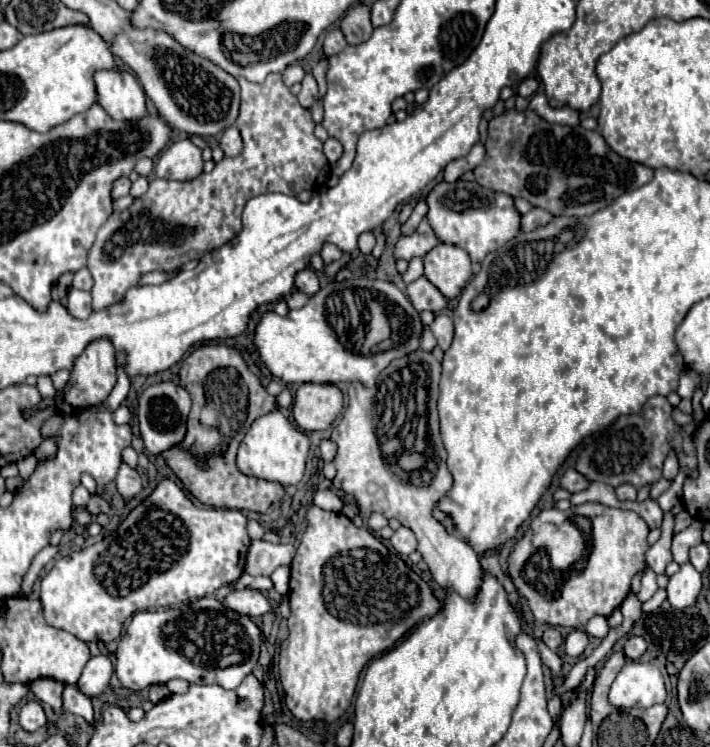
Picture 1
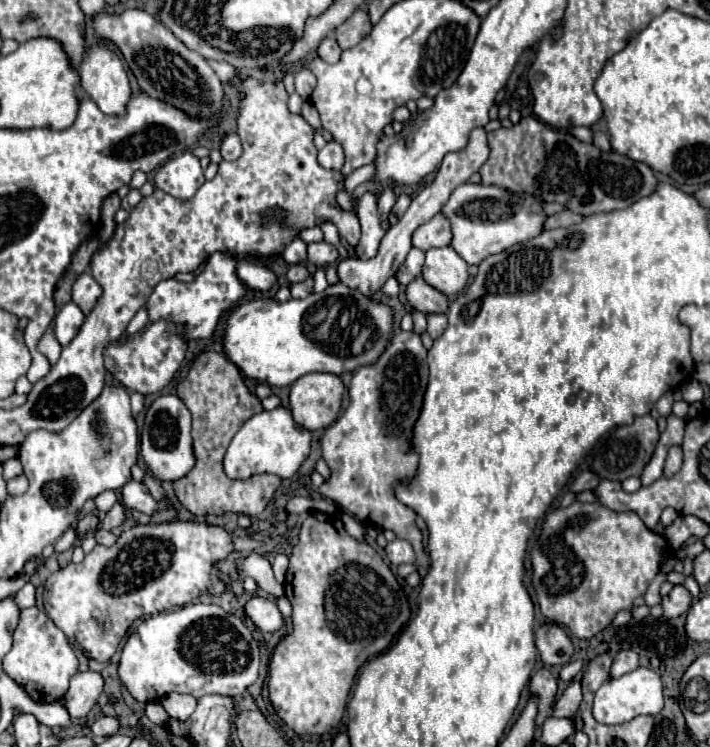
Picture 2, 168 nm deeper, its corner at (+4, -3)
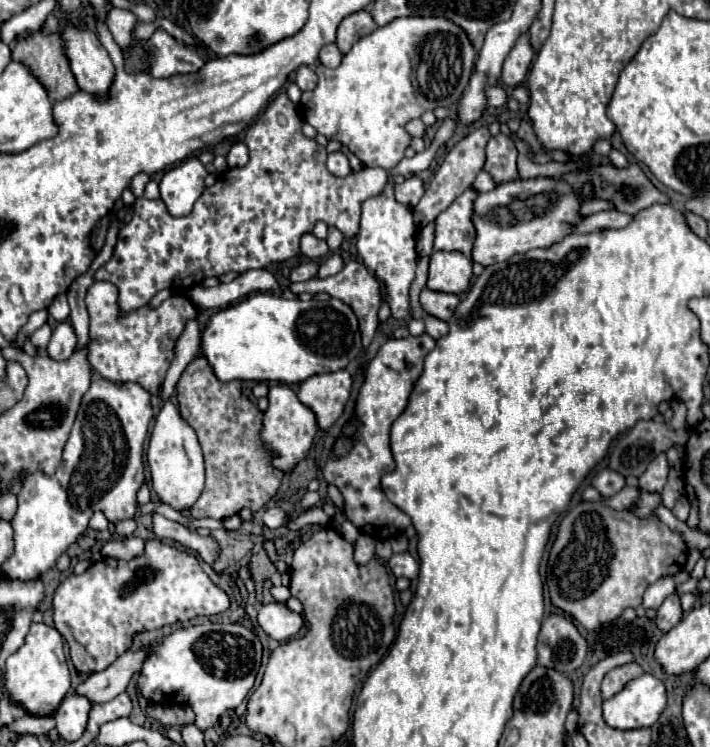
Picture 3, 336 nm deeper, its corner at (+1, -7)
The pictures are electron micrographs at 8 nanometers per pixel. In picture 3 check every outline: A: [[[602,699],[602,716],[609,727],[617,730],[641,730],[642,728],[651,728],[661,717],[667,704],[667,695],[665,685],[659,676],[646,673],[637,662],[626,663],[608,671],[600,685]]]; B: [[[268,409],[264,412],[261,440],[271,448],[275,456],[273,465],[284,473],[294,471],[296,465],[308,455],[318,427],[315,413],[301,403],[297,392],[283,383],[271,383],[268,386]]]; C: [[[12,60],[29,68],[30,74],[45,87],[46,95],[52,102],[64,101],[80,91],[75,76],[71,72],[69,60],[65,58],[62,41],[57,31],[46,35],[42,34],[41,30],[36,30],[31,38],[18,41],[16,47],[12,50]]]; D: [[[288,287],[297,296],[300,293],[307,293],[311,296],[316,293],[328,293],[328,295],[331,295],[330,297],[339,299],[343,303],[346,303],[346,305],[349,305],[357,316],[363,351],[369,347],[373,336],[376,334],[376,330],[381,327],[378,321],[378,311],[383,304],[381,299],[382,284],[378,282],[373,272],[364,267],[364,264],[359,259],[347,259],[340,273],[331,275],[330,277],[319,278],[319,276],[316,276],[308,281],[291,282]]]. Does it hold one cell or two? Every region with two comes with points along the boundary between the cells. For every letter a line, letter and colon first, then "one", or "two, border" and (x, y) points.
A: two, border (645, 672), (633, 678), (622, 689), (604, 700)
B: one
C: one
D: one

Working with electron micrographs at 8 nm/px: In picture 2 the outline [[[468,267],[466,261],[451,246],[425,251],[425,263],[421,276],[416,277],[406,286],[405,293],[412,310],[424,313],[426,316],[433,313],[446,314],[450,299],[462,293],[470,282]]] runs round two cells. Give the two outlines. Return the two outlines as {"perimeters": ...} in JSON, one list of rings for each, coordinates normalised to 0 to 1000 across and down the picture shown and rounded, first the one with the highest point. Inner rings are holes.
{"perimeters":[[[[638,331],[610,332],[599,336],[593,371],[603,382],[637,399],[661,380],[659,357]]],[[[589,369],[572,383],[572,398],[580,415],[603,423],[610,419],[628,420],[635,398],[625,395],[603,382],[596,371]]]]}

